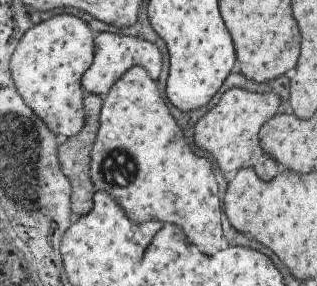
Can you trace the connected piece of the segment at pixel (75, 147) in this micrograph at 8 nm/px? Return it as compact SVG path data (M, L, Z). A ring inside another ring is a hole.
M94 94L86 95L83 99L84 125L82 125L79 132L76 132L76 135L67 137L66 140L57 147L58 167L60 167L62 175L68 179L68 183L70 183L71 187L69 199L72 221L80 219L80 216L88 215L88 211L90 211L92 207L94 186L89 176L89 153L94 143L94 135L96 135L98 129L101 105L101 96Z

